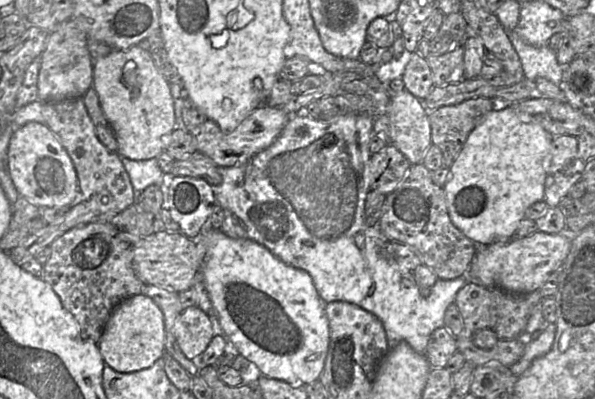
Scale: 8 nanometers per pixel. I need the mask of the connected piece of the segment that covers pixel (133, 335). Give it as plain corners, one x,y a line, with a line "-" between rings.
143,294
122,301
108,317
98,348
104,363
114,371
131,373
150,368
165,353
165,324
161,309

